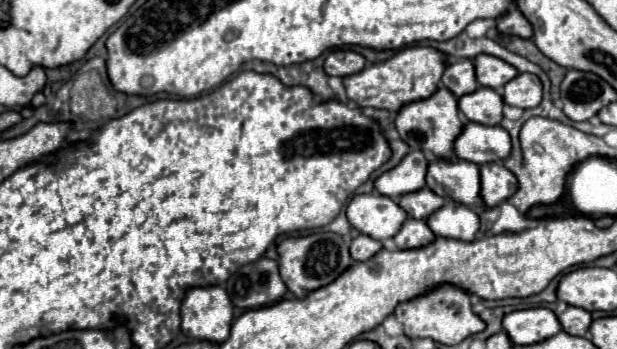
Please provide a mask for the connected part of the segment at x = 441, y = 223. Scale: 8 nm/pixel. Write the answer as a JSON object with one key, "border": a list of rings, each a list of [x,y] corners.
{"border":[[[446,198],[444,206],[436,210],[436,214],[432,214],[432,218],[428,218],[426,222],[436,236],[454,238],[462,242],[474,240],[480,230],[478,214],[452,198]]]}

